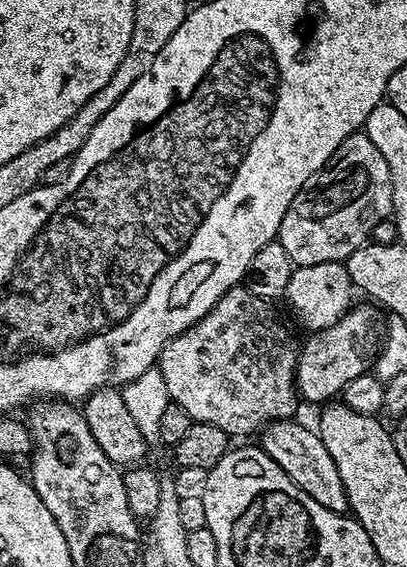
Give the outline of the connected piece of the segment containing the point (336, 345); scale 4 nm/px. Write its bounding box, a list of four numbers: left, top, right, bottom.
[297,304,373,406]

